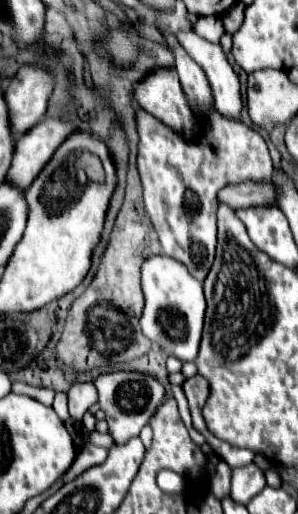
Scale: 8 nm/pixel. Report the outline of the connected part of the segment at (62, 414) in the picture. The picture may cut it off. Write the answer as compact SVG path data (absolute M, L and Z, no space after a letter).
M57 392L57 394L55 394L53 410L59 414L59 418L61 418L63 422L69 420L69 412L67 412L67 394L63 394L63 392Z

